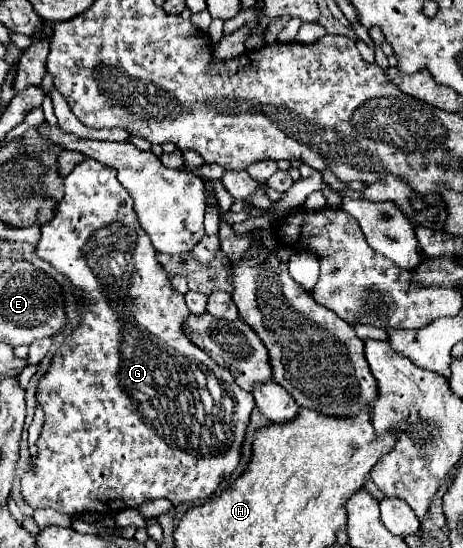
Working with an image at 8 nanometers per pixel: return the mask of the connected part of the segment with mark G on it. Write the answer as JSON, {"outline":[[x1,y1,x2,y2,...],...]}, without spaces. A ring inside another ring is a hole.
{"outline":[[84,159,80,165,76,165,64,179,64,197,58,205,58,211,54,219,46,225,42,225,42,239,36,247,36,255,50,263,56,271,60,271,72,287,78,291,78,311,80,311,80,323,74,329,70,337,64,339,60,349,54,353,52,363,48,371,40,377,38,387,36,387,36,401,44,409,44,427,42,433,36,441,38,445,38,457,34,459,36,463,36,473,32,473,32,479,22,479,22,495,26,503,32,507,50,507,66,515,82,515,82,513,100,513,100,515,112,515,120,509,136,507,144,501,150,499,168,499,172,505,188,503,188,501,202,501,210,499,218,485,228,479,238,463,240,463,240,453,242,453,242,443,246,437,246,427,250,423,250,413,254,409,254,397,252,393,242,391,236,387,234,377,230,375,228,369,216,365,200,347,192,345,192,341,186,335,186,319,190,315,184,295,172,289,168,273,162,269,162,265,156,261,156,251,150,243,150,237,144,233,140,227,136,213,132,209,132,199,128,197,126,189,118,183,116,171,112,167,106,167,94,159],[196,381,208,381,206,387,198,387]]}

